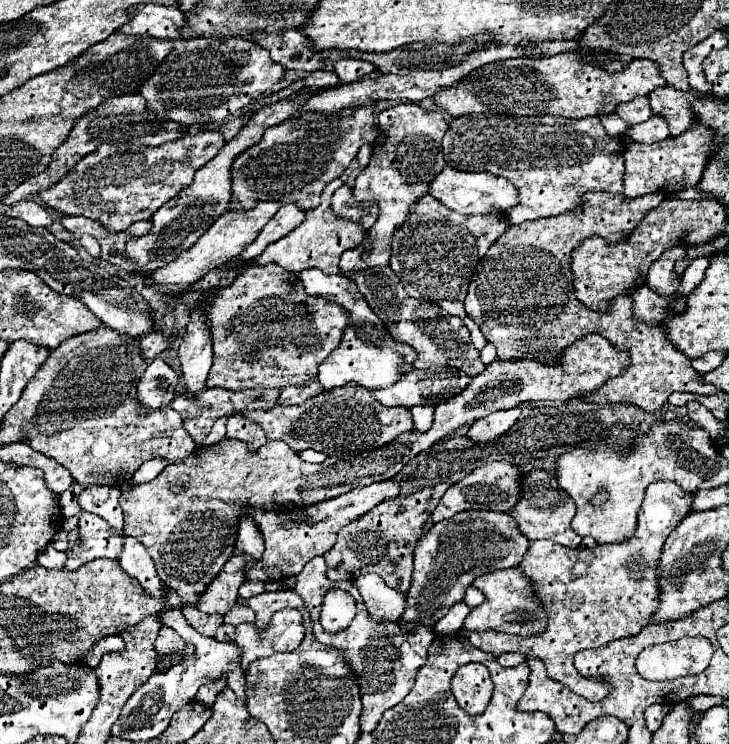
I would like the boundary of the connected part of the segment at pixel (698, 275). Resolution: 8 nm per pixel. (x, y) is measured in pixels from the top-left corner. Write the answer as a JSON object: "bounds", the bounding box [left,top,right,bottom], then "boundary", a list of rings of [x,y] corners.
{"bounds":[680,256,710,296],"boundary":[[[698,256],[698,260],[694,260],[694,262],[686,268],[684,278],[682,278],[682,286],[680,286],[682,296],[688,296],[688,294],[700,284],[700,280],[702,280],[708,264],[710,264],[710,258],[708,258],[708,256]]]}

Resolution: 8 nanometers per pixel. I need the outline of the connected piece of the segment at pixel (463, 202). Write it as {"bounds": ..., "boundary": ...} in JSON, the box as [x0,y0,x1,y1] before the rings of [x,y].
{"bounds":[430,166,518,214],"boundary":[[[446,166],[430,184],[430,194],[460,214],[502,214],[518,204],[518,190],[512,182],[490,172],[462,172]]]}

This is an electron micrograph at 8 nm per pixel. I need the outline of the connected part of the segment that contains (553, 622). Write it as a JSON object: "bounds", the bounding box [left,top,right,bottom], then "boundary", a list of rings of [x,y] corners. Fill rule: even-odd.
{"bounds":[460,480,694,702],"boundary":[[[660,480],[646,488],[642,508],[638,512],[638,530],[624,544],[606,544],[592,549],[566,548],[552,540],[534,540],[518,564],[520,572],[530,578],[536,598],[548,612],[548,626],[538,636],[514,636],[502,632],[470,632],[460,630],[472,646],[492,656],[502,652],[522,652],[526,656],[538,656],[548,674],[569,687],[574,693],[598,702],[610,694],[610,684],[602,678],[582,677],[574,673],[572,658],[578,650],[598,648],[612,640],[638,634],[650,614],[658,606],[656,564],[660,558],[666,536],[688,514],[694,496],[678,488],[672,480]],[[646,558],[654,560],[654,566],[646,566]]]}

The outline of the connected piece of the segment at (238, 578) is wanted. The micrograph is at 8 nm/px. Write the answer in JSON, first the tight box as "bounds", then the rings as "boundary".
{"bounds":[198,556,244,614],"boundary":[[[232,556],[212,584],[206,586],[206,592],[198,596],[198,608],[206,614],[226,614],[238,598],[238,588],[244,582],[244,566],[244,556]]]}

